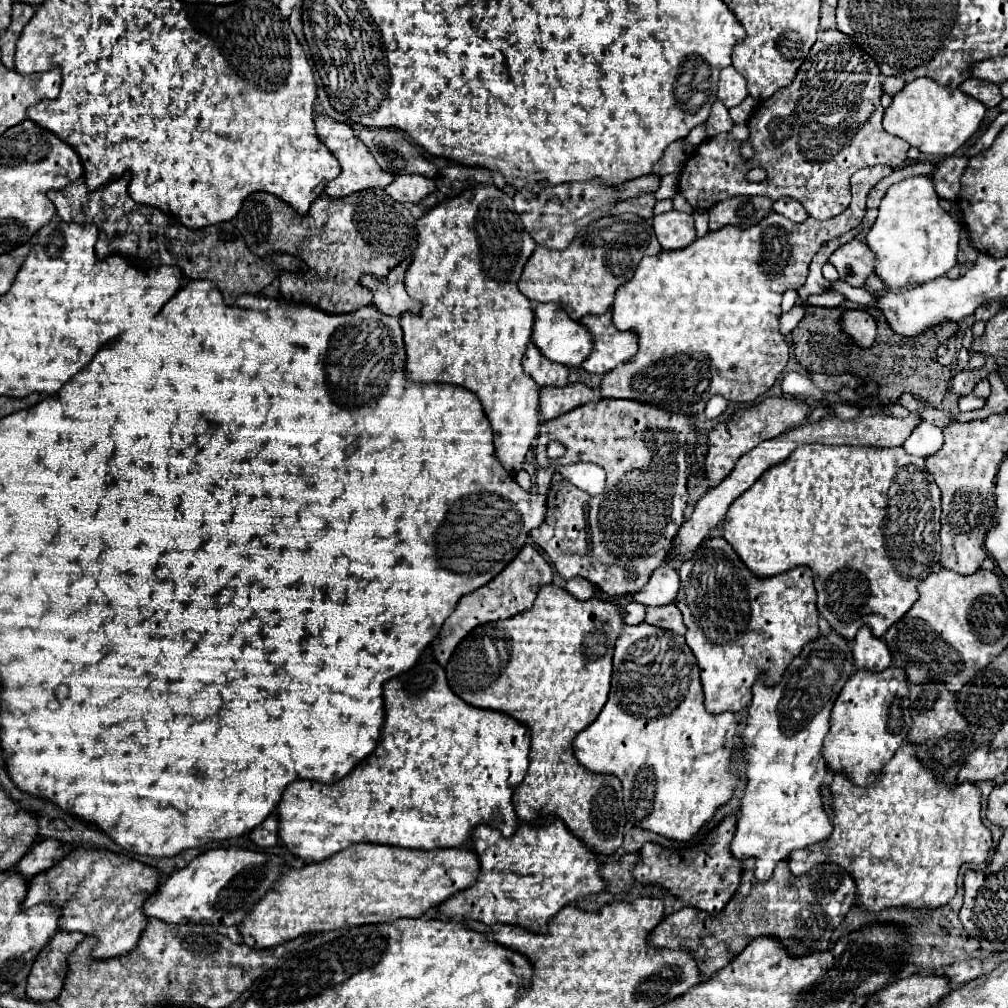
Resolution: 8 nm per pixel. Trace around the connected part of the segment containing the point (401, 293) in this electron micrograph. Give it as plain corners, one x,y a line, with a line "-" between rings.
404,259
396,265
388,277
380,279
374,275
366,275
360,279
364,287
368,287
374,295
374,307
390,317
400,317
402,313
420,313
418,301
414,301
404,289
404,273
410,267
412,259

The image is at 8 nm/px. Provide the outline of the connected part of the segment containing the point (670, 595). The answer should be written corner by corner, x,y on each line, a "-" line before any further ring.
664,565
656,569
650,575
650,581
640,589
640,593
634,593
634,601
640,601
646,607
662,607
668,603
674,603
676,593
680,587
678,571

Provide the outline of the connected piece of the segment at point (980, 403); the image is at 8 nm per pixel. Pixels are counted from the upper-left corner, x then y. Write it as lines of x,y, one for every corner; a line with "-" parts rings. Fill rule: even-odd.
966,395
958,401
960,405
960,411
974,411
974,409
980,409
984,407
984,399
982,397
974,397
974,395

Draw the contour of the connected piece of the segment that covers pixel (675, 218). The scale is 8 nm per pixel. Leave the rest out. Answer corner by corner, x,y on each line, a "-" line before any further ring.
670,211
664,215
654,215
652,227
654,227
654,235
658,237
660,247
666,251
684,249
696,239
694,219
688,213

